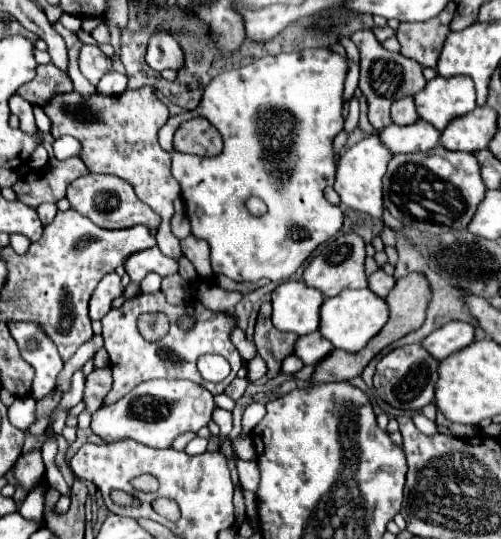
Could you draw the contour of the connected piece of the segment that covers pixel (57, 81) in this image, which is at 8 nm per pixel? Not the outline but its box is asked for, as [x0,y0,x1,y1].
[17,64,73,106]

